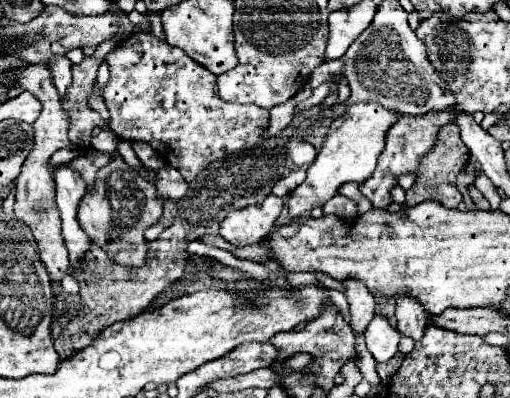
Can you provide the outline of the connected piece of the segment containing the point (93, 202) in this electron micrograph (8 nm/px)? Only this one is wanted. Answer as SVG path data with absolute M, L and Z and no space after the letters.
M116 154L112 162L98 172L94 190L88 190L86 198L82 198L82 206L78 208L78 220L82 222L82 228L86 228L86 234L90 234L90 240L100 246L110 260L120 266L142 268L146 264L150 244L144 238L144 230L160 222L164 202L156 196L154 184L148 184L146 180L132 182L132 178L140 178L132 172L134 170L122 160L122 156Z

